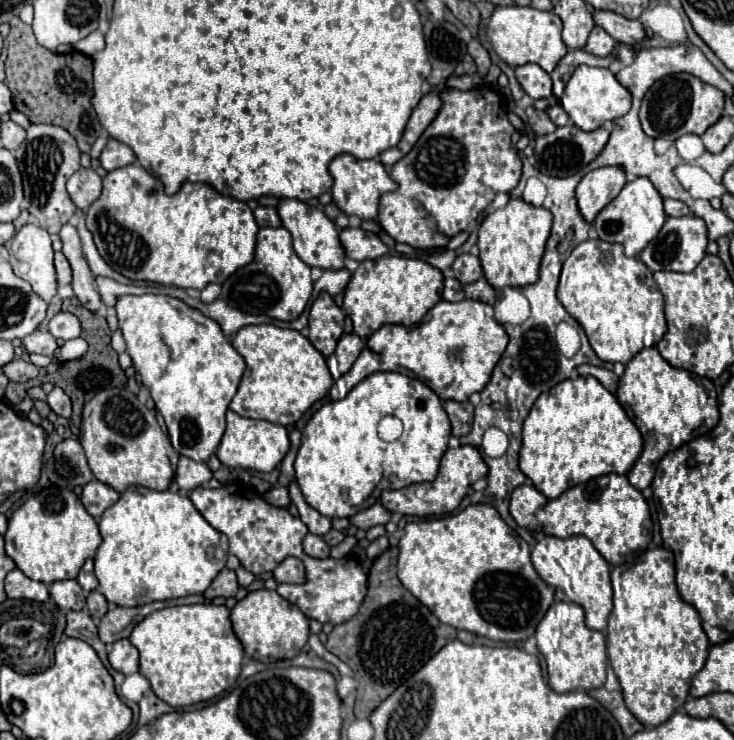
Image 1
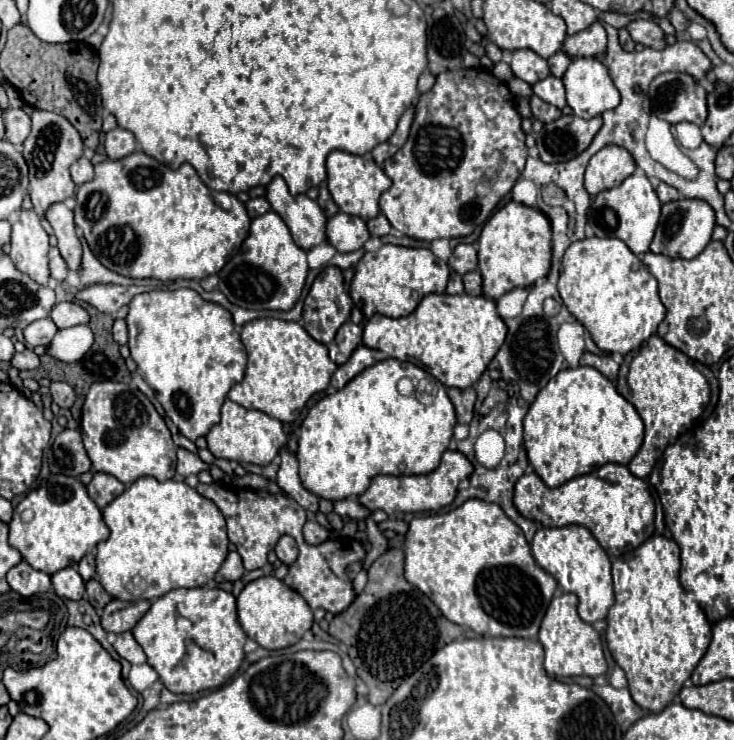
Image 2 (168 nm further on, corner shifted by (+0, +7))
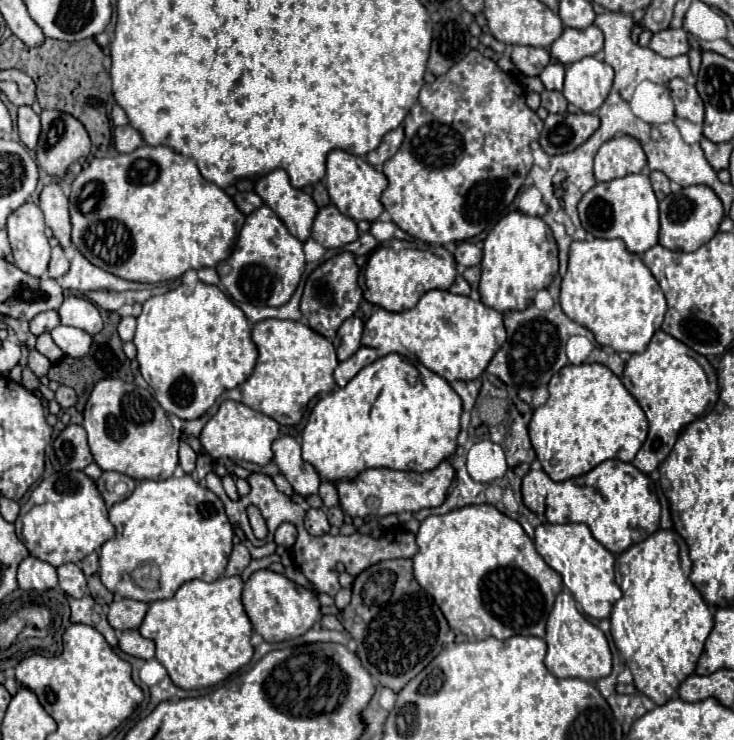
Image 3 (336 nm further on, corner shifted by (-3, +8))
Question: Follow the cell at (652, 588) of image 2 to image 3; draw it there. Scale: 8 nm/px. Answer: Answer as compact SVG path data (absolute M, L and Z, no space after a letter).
M658 529L648 539L628 547L616 559L616 581L622 597L610 613L612 637L634 675L634 685L656 705L664 705L678 685L694 673L714 617L690 581L692 561L684 539Z

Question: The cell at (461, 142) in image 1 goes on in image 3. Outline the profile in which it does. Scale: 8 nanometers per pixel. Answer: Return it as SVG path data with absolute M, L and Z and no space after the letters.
M472 49L462 61L458 61L446 75L436 77L434 83L426 83L420 91L420 97L416 101L416 105L410 109L410 113L404 119L404 141L400 145L400 149L396 151L394 157L390 157L384 163L384 175L388 179L388 187L382 193L380 201L384 205L384 209L390 213L392 221L406 231L408 235L412 235L414 239L420 239L428 245L446 245L448 241L464 241L470 239L474 235L480 235L484 229L488 229L490 225L494 225L500 217L504 217L504 213L508 213L508 207L512 205L518 189L524 185L524 179L528 175L528 171L532 169L532 151L530 151L530 143L534 139L538 139L540 131L542 131L542 119L536 115L536 111L532 111L526 105L526 91L524 87L506 71L502 71L492 59L486 59L478 49Z

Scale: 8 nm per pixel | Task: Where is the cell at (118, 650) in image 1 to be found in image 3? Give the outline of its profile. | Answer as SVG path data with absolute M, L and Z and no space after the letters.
M136 629L122 631L122 635L120 635L120 649L124 653L140 657L140 659L152 659L154 657L154 641L142 637Z

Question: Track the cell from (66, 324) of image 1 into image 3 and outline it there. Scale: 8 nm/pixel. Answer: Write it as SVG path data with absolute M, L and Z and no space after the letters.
M76 295L66 297L58 313L60 313L62 325L78 327L88 335L96 335L102 329L102 317L98 313L98 307L84 297L76 297Z

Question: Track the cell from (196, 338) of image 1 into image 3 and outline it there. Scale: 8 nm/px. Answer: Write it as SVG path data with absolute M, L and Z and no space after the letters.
M198 281L194 289L182 283L174 291L150 297L138 317L134 345L138 349L136 359L140 363L140 373L146 383L150 381L148 385L154 389L154 397L162 409L188 421L202 417L226 389L242 385L252 375L258 359L258 349L252 341L252 325L248 323L244 311L216 285L206 285L202 281Z

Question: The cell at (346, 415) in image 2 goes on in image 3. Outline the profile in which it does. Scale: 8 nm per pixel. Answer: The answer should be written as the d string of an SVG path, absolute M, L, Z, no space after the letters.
M390 353L366 365L346 387L324 395L310 413L302 433L302 457L330 481L356 477L362 469L388 467L400 471L430 471L454 455L460 433L462 401L446 379L426 369L418 361Z

